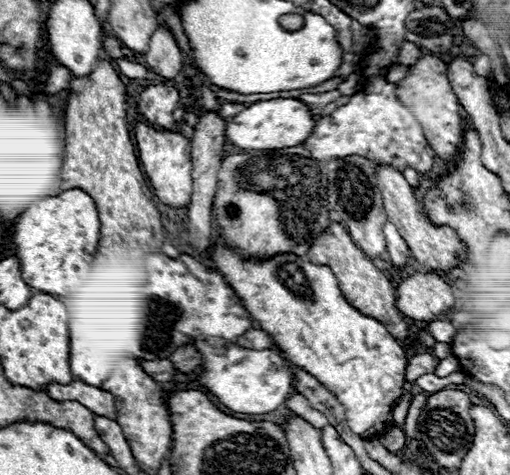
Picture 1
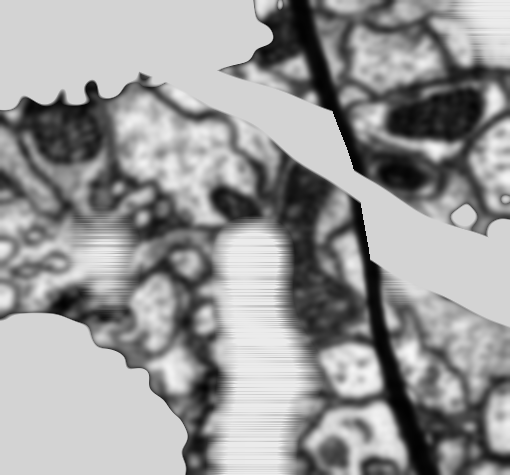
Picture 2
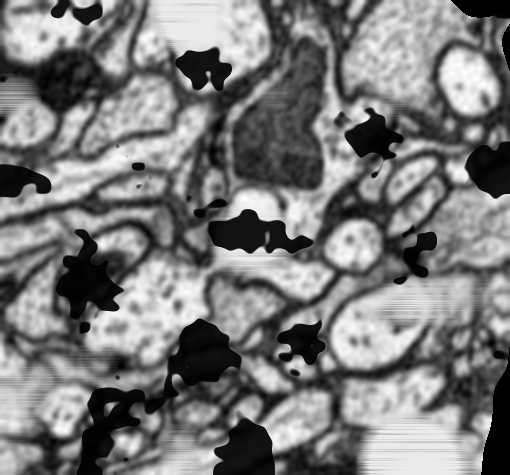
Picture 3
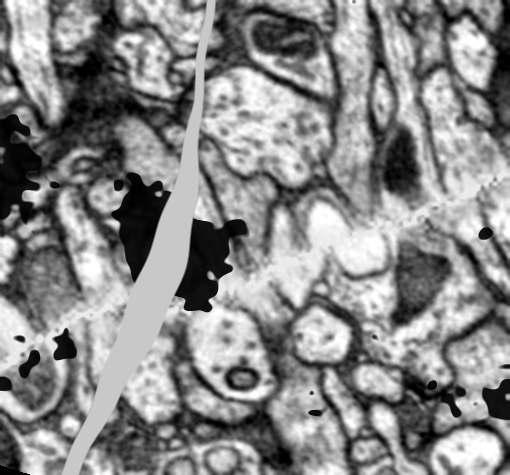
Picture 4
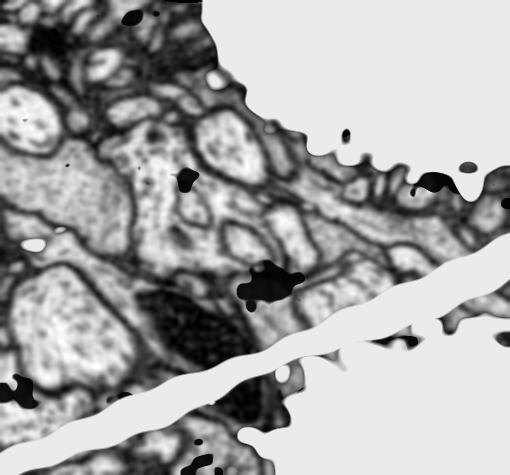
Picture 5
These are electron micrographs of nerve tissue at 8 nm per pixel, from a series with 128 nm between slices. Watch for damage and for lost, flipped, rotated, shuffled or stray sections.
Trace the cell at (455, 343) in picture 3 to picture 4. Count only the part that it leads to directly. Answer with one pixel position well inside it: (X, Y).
(203, 430)

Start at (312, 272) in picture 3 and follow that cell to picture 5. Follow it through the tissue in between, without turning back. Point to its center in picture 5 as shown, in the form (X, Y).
(287, 228)

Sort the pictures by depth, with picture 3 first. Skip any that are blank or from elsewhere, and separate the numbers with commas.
3, 4, 5, 2, 1

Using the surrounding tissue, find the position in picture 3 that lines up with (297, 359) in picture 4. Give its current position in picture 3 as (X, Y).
(374, 264)

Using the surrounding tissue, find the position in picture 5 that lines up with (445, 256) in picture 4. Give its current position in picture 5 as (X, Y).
(154, 266)

